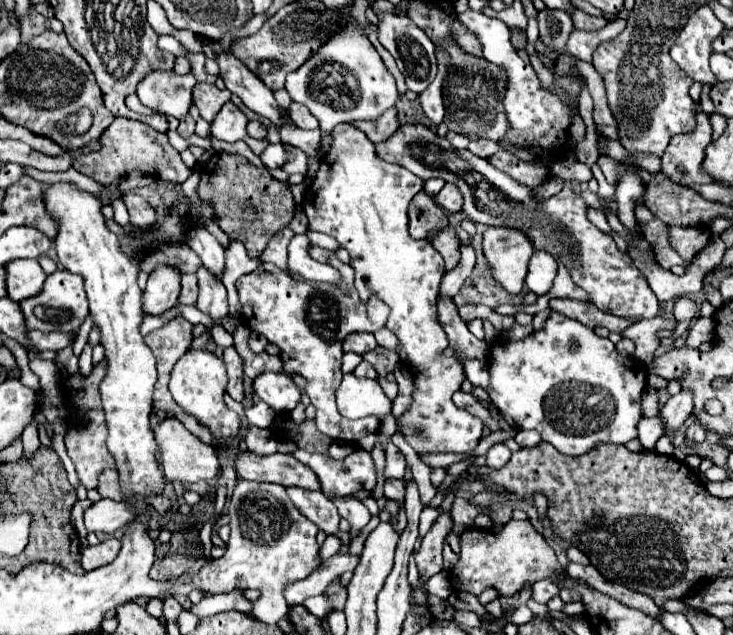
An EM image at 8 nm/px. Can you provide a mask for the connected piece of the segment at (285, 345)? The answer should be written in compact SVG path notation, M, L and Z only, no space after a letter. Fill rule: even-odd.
M310 246L310 256L340 270L340 274L344 274L344 288L348 288L350 294L344 296L338 286L294 282L274 264L262 264L264 268L245 274L236 282L242 318L254 332L264 334L268 342L280 348L282 368L286 374L298 374L306 380L306 394L316 408L316 428L332 440L354 444L362 436L378 430L378 418L368 416L360 420L346 420L336 408L334 392L342 382L342 342L352 332L376 332L386 324L386 314L390 312L386 310L386 304L374 295L368 302L360 300L354 288L354 270L348 264L342 264L334 252L328 252L320 246Z

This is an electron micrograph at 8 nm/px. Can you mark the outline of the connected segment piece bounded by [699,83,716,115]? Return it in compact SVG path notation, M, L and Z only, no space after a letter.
M702 83L702 93L699 102L703 110L707 114L712 115L716 113L716 110L715 110L714 103L709 97L710 90L711 90L711 86L709 84Z

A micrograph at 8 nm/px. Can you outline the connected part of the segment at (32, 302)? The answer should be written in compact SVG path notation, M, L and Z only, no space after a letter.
M56 270L46 278L46 286L42 288L42 294L34 298L26 298L26 302L20 302L20 306L26 318L28 330L76 332L88 316L86 302L88 298L84 290L84 278L78 274L70 274L68 270Z

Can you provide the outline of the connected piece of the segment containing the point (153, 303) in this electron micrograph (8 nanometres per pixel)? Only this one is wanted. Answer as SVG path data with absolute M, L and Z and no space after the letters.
M158 266L148 278L144 296L142 296L142 310L148 316L158 316L170 306L178 302L180 294L180 274L170 266Z

